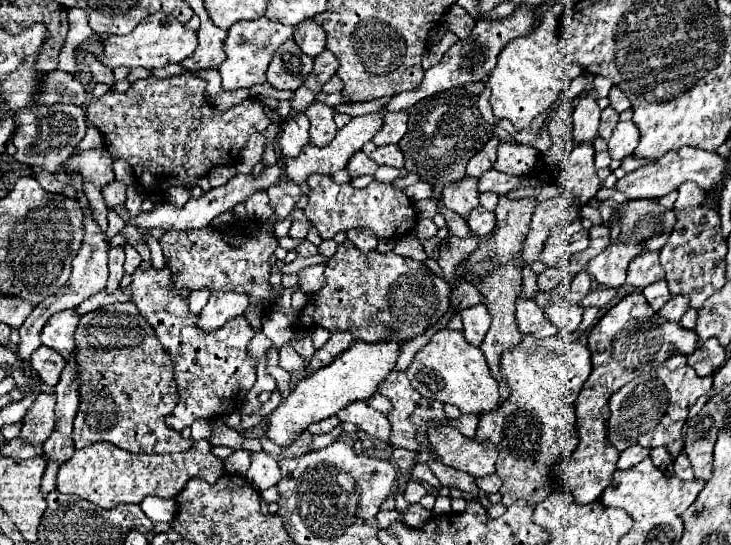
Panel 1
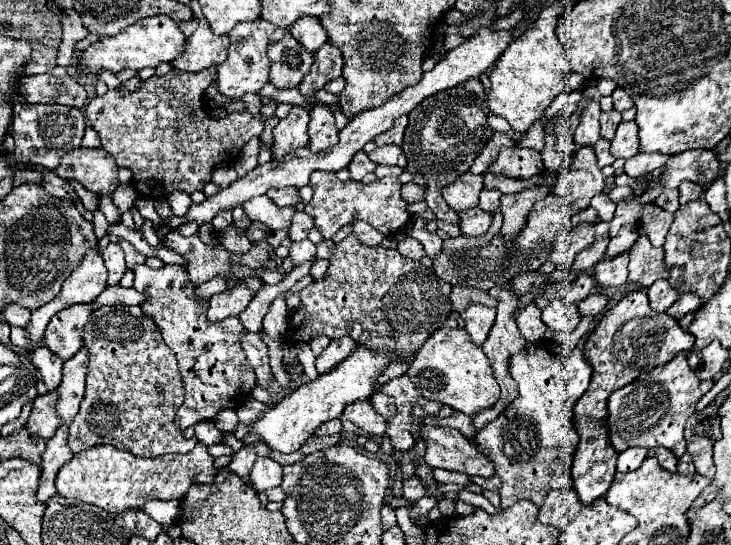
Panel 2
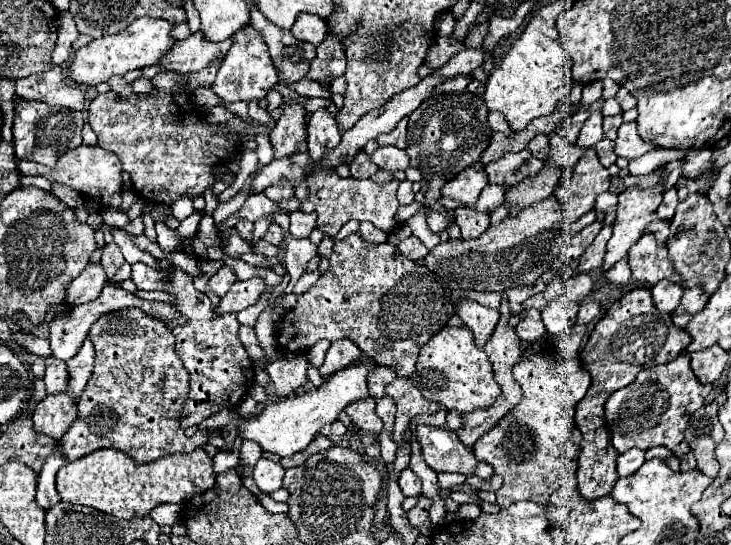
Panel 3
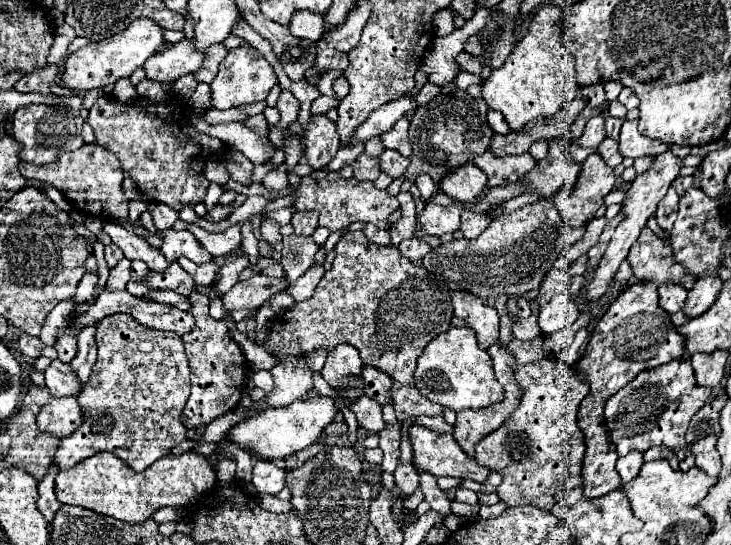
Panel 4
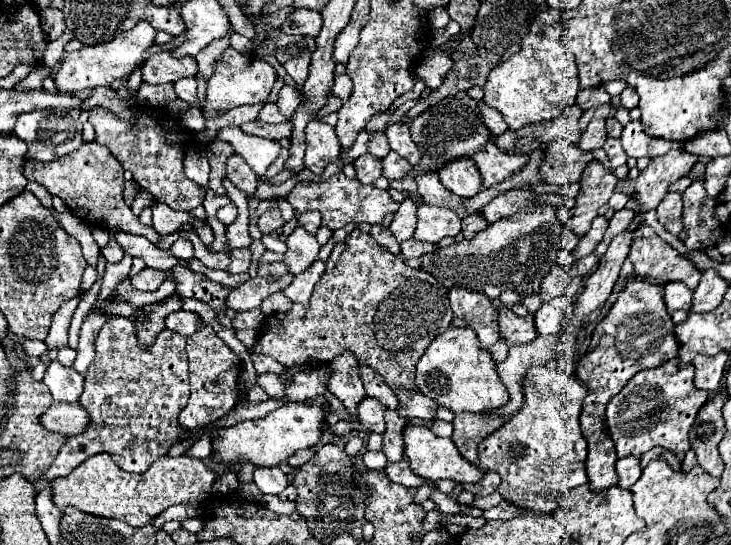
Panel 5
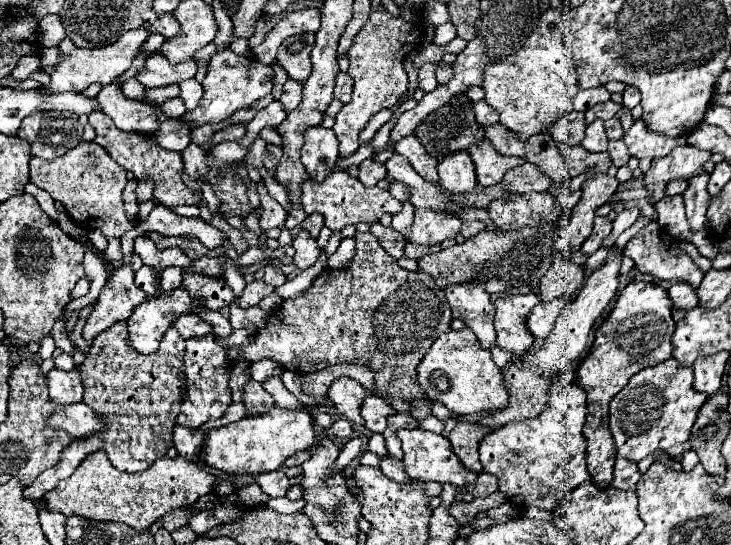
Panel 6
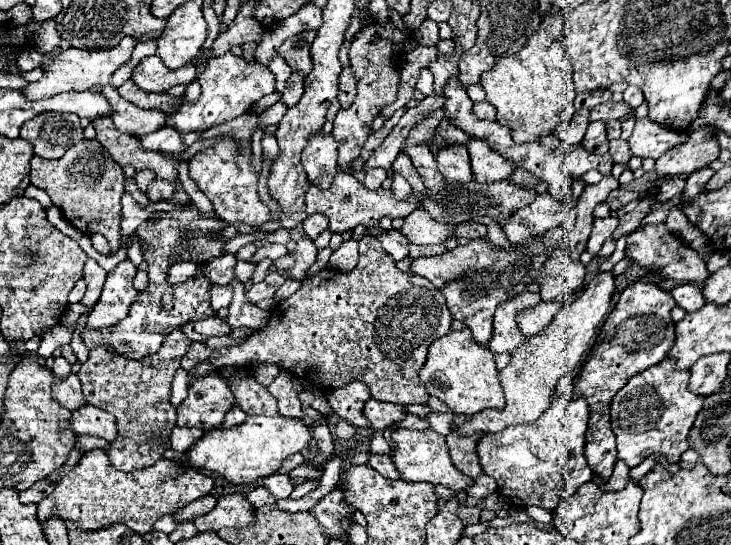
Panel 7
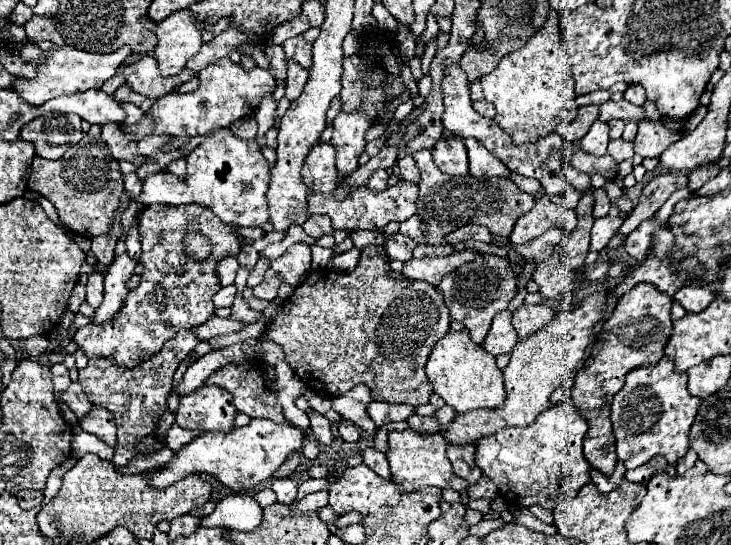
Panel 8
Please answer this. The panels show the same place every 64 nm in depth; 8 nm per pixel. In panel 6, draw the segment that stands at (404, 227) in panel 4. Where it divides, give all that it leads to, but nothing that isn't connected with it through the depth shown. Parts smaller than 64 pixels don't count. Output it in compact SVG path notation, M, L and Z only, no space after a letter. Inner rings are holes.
M404 202L402 212L398 212L396 216L392 216L392 228L396 232L400 232L402 236L406 236L408 228L412 228L412 220L414 220L414 206L410 202Z

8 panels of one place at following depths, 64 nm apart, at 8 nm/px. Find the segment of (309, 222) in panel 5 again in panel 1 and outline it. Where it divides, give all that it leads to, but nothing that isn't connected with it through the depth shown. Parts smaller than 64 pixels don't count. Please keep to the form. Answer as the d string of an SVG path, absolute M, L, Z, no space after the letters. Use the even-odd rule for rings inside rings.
M294 208L294 210L292 210L292 214L290 214L290 218L292 218L290 236L292 236L292 238L304 238L304 236L306 236L306 232L308 232L308 228L310 228L310 224L308 224L308 220L306 220L304 212Z

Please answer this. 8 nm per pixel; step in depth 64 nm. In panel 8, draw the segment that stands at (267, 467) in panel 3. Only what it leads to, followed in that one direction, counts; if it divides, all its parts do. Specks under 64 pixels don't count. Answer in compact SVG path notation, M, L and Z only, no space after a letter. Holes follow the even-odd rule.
M270 478L270 488L276 492L278 502L282 502L282 504L296 500L298 486L292 478Z

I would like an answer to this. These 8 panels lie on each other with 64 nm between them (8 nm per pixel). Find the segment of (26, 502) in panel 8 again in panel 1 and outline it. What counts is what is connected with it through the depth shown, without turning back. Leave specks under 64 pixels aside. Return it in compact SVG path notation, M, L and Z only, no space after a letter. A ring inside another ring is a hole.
M114 302L80 316L74 330L74 360L80 380L80 410L74 418L74 446L84 448L92 442L112 442L118 448L136 454L184 452L192 440L184 440L176 430L164 424L164 416L176 406L176 382L172 380L172 360L156 340L152 326L136 312L132 302Z

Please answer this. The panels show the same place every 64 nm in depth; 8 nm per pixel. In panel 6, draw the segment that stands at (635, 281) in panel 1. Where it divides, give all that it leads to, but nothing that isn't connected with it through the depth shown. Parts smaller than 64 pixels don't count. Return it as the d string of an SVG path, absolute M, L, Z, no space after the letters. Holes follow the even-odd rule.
M650 222L646 224L636 236L630 238L630 242L626 244L626 250L624 254L630 256L636 264L636 268L644 274L650 274L654 280L662 282L662 284L672 284L672 282L686 282L690 284L692 288L698 288L702 278L704 278L704 272L698 270L698 266L684 254L680 252L676 246L672 246L674 242L660 230L660 226L656 222Z

